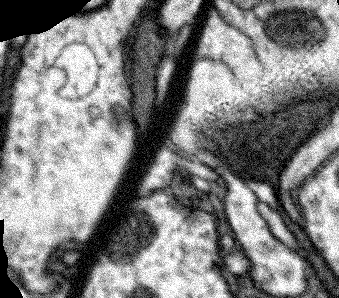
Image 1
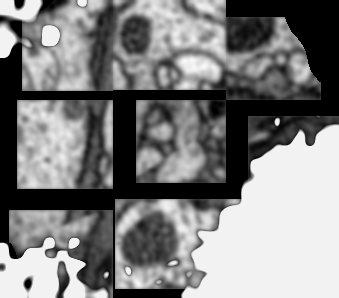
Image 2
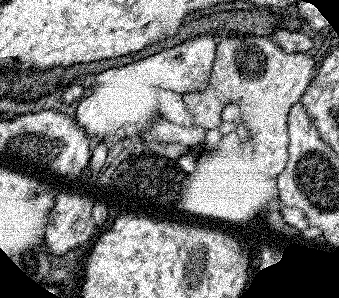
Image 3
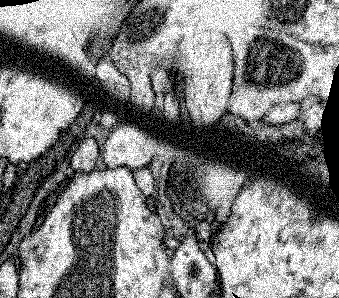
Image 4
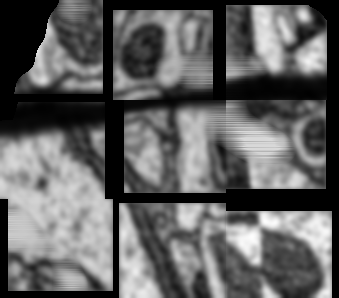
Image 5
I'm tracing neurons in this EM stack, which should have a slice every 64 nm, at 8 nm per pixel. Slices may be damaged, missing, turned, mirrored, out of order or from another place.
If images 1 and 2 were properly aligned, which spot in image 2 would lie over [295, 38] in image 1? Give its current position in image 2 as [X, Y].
[247, 39]

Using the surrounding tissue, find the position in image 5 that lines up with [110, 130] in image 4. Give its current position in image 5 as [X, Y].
[171, 223]

